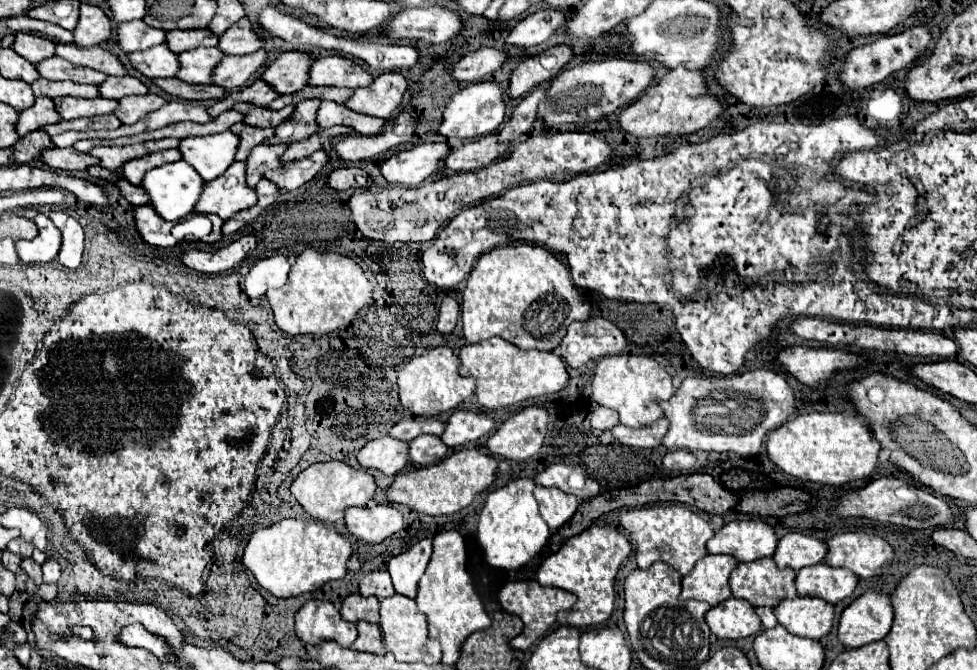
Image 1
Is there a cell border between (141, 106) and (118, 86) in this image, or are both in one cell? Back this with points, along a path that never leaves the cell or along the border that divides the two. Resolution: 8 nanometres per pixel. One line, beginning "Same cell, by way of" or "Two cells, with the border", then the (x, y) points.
Two cells, with the border (119, 102), (120, 99), (123, 99), (124, 97), (142, 96), (147, 95), (149, 92)

